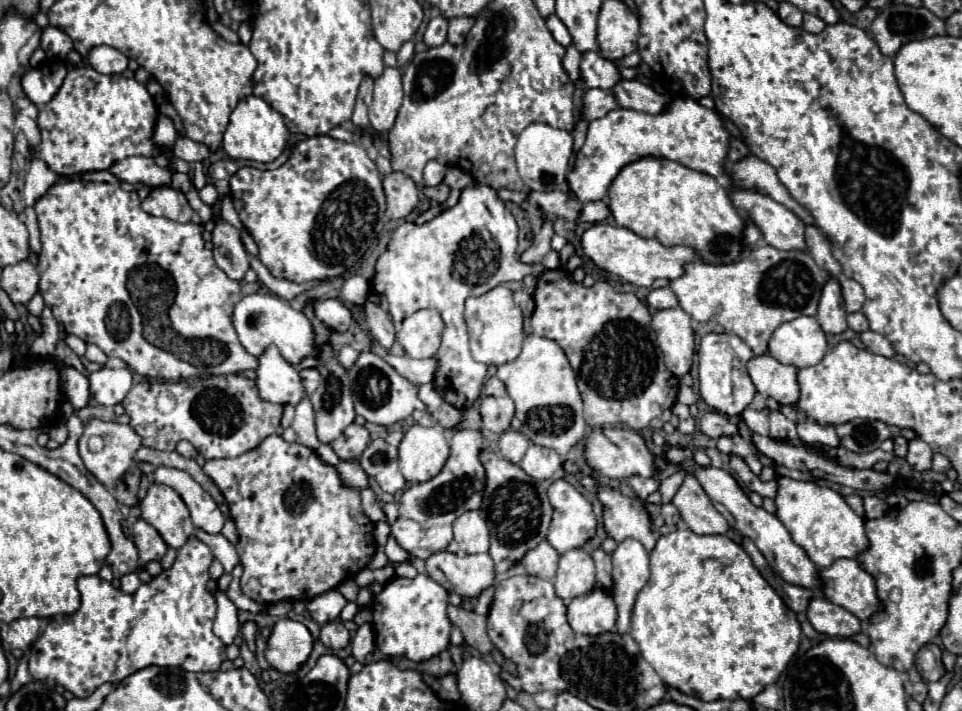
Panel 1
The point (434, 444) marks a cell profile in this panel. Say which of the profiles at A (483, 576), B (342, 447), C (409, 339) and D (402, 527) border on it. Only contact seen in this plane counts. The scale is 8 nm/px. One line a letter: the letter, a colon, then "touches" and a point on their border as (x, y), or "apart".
A: apart
B: apart
C: apart
D: touches (442, 466)

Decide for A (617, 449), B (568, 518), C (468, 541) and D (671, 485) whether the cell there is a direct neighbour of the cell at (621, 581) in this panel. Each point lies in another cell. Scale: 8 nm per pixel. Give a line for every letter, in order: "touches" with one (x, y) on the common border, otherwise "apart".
A: apart
B: apart
C: apart
D: apart

